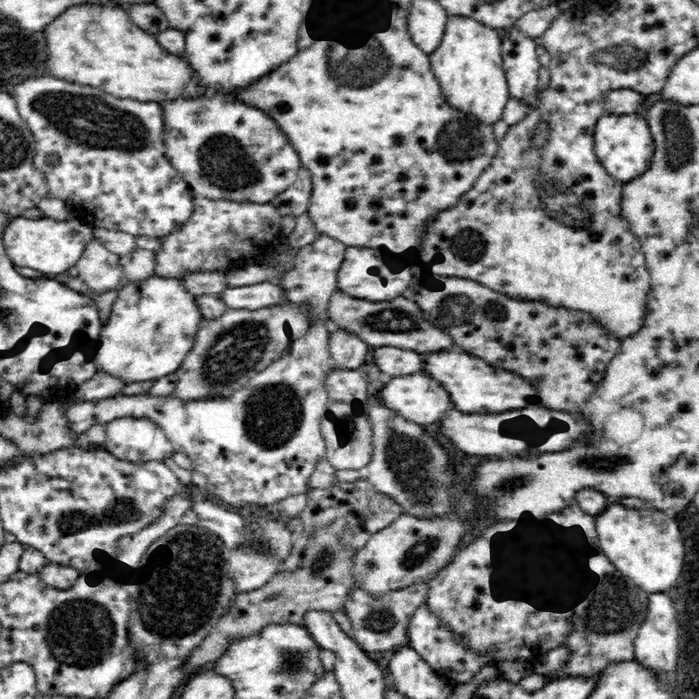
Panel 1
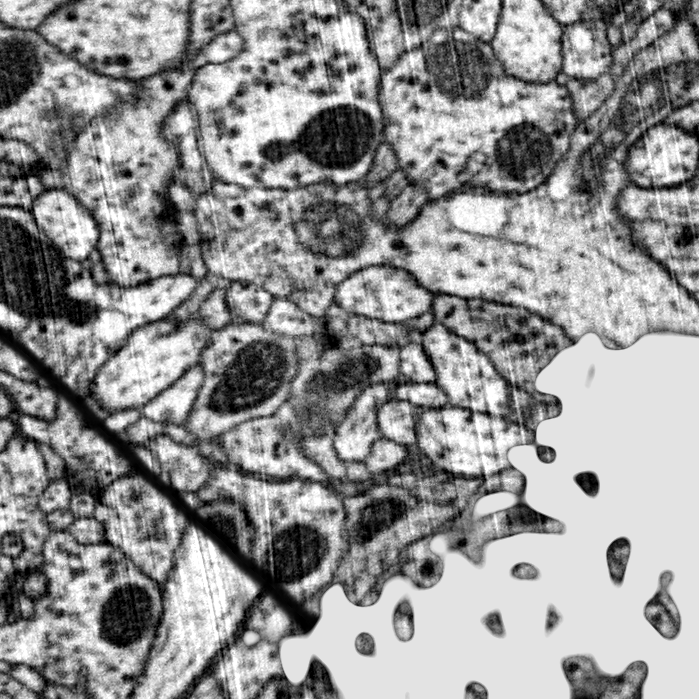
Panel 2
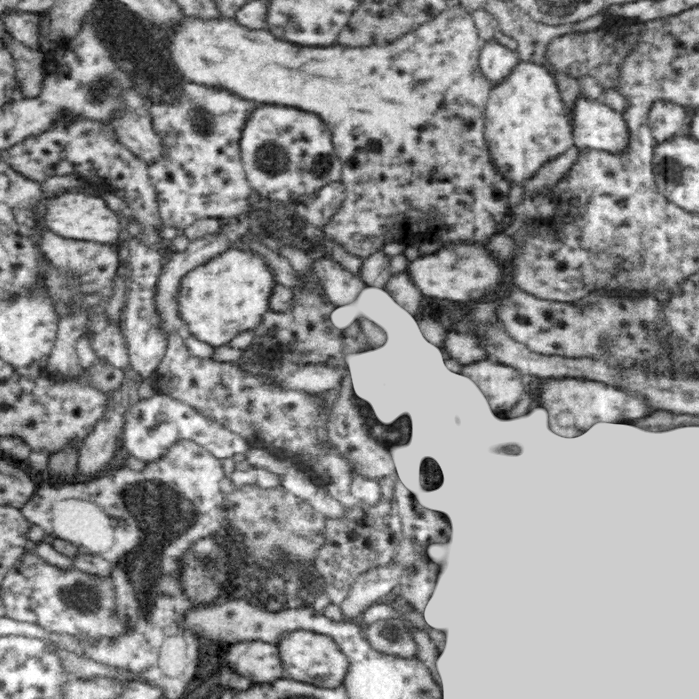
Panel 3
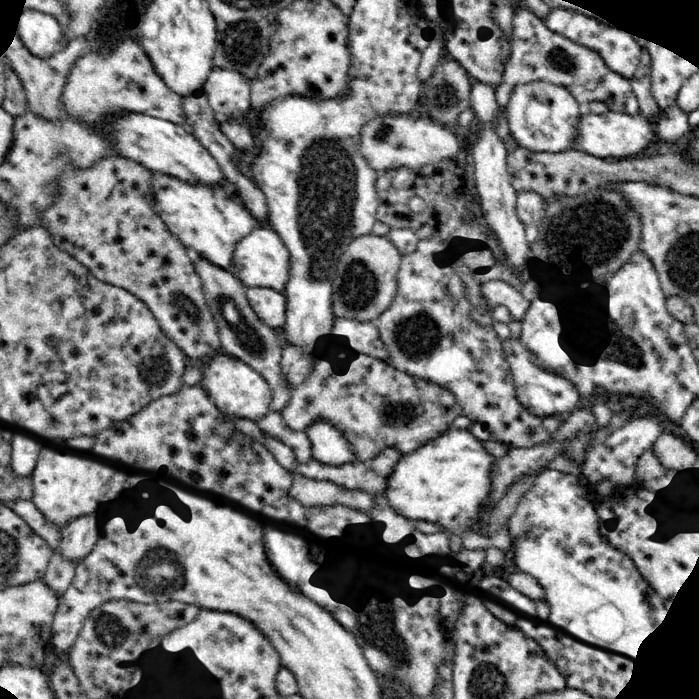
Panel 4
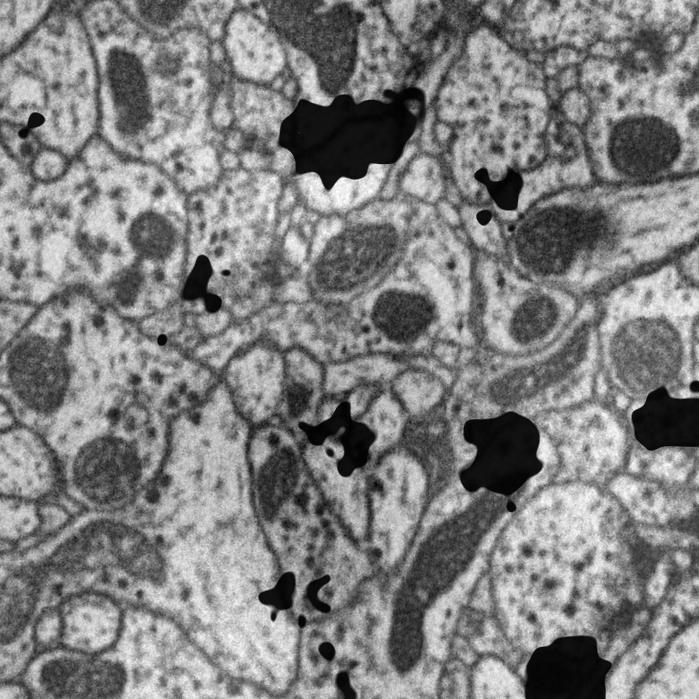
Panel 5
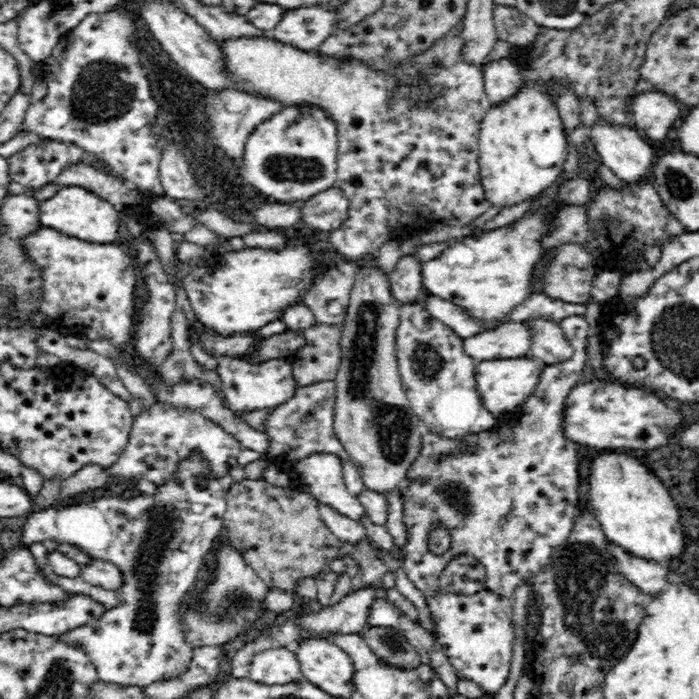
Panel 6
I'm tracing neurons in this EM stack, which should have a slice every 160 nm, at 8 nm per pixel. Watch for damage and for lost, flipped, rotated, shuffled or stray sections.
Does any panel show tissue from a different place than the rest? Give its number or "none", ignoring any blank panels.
none

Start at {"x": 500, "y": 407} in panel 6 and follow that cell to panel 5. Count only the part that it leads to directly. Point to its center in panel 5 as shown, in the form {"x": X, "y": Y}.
{"x": 386, "y": 422}

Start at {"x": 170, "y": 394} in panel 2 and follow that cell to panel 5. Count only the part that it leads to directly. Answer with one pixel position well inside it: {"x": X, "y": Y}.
{"x": 427, "y": 176}

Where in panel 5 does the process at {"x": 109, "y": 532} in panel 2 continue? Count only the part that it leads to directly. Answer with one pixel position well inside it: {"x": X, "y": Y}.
{"x": 567, "y": 166}

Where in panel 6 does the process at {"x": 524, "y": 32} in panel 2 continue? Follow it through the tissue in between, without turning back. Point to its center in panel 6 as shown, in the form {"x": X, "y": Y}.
{"x": 522, "y": 146}

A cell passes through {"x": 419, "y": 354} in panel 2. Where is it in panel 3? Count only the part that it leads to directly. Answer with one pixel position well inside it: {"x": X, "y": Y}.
{"x": 465, "y": 348}

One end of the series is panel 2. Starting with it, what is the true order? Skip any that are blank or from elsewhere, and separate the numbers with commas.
2, 5, 1, 4, 3, 6

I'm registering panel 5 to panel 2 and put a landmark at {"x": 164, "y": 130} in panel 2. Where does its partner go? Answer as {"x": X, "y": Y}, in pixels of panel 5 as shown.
{"x": 141, "y": 116}

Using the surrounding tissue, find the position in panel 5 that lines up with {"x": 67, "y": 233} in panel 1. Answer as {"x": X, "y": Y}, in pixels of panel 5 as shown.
{"x": 244, "y": 89}

